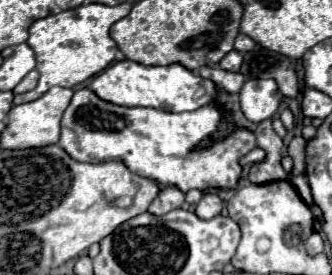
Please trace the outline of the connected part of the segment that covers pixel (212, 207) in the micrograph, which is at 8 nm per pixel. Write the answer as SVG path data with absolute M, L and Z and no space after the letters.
M207 193L207 195L203 195L203 199L197 203L195 215L197 215L199 219L213 219L213 217L217 217L217 215L221 213L221 209L223 209L223 201L221 201L215 193Z

